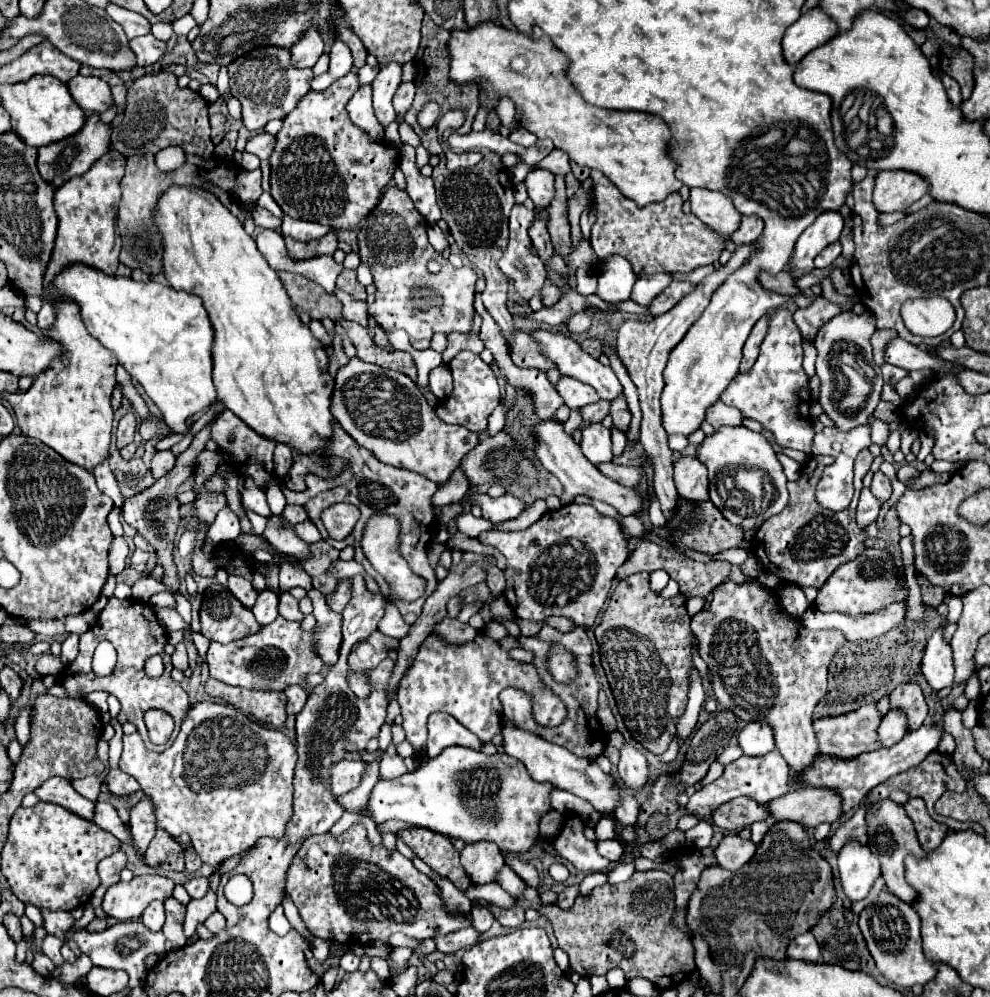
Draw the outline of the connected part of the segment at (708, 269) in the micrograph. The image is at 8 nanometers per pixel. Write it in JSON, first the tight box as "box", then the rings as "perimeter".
{"box":[673,264,715,284],"perimeter":[[[712,264],[696,268],[690,273],[674,273],[673,277],[678,281],[688,281],[694,284],[700,283],[706,276],[715,270]]]}

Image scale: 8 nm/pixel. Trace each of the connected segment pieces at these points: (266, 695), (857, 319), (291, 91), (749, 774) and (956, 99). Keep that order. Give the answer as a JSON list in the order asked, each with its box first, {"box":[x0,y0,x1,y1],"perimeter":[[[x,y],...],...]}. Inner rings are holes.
[{"box":[206,680,286,728],"perimeter":[[[218,680],[206,682],[206,692],[214,698],[220,698],[236,708],[240,708],[250,718],[280,728],[286,722],[286,696],[284,692],[268,692],[268,690],[246,690],[228,684],[220,684]]]},{"box":[814,312,884,432],"perimeter":[[[840,312],[832,320],[828,320],[828,324],[824,324],[824,328],[820,328],[820,332],[816,334],[816,340],[814,340],[816,350],[818,350],[816,374],[822,380],[820,404],[822,404],[824,412],[836,422],[836,428],[838,430],[844,430],[846,432],[846,430],[852,430],[854,426],[866,424],[868,414],[874,412],[874,408],[876,408],[876,404],[880,400],[880,390],[882,390],[882,384],[884,382],[882,382],[880,368],[872,360],[872,344],[870,344],[870,338],[872,338],[874,332],[876,332],[876,320],[872,316],[872,312],[864,312],[864,314]],[[850,346],[854,346],[854,348],[850,348]],[[848,350],[854,352],[854,358],[856,358],[856,354],[862,354],[862,358],[858,358],[858,360],[864,360],[874,370],[874,376],[870,380],[870,392],[864,396],[864,402],[860,406],[854,406],[854,408],[844,406],[844,398],[848,396],[848,390],[850,390],[850,378],[842,370],[842,356]]]},{"box":[228,48,312,132],"perimeter":[[[258,48],[228,66],[230,90],[242,104],[242,120],[250,132],[262,130],[270,120],[284,118],[294,110],[296,102],[310,90],[312,70],[296,70],[290,66],[290,52],[284,48]]]},{"box":[684,749,791,818],"perimeter":[[[774,749],[772,752],[764,754],[764,756],[758,756],[758,758],[756,756],[742,756],[734,762],[730,762],[724,768],[724,774],[718,780],[714,780],[712,784],[702,786],[700,790],[696,790],[696,794],[690,796],[690,800],[684,808],[686,808],[688,814],[696,814],[698,818],[706,818],[720,804],[730,802],[732,798],[738,798],[738,796],[748,796],[748,798],[756,800],[758,804],[766,804],[766,802],[789,792],[791,789],[789,781],[790,768],[778,749]]]},{"box":[940,74,963,106],"perimeter":[[[941,74],[940,80],[945,86],[947,95],[952,104],[954,104],[955,106],[960,106],[963,101],[963,98],[958,83],[946,74]]]}]

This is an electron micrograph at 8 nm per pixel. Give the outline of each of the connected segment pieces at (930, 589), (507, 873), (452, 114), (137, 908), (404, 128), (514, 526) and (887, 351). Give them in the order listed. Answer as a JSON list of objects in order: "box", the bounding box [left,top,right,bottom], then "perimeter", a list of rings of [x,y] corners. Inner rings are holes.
[{"box":[918,578,944,608],"perimeter":[[[918,578],[918,584],[922,586],[922,598],[924,598],[924,604],[926,606],[936,608],[944,600],[944,590],[942,588],[930,586],[926,580],[920,580],[920,578]]]},{"box":[498,866,528,896],"perimeter":[[[504,866],[504,868],[500,870],[500,874],[498,874],[498,884],[500,884],[504,890],[508,890],[512,896],[520,896],[520,894],[524,894],[524,890],[528,888],[526,882],[524,882],[520,876],[516,876],[516,872],[512,872],[512,868],[508,868],[508,866]]]},{"box":[438,110,464,128],"perimeter":[[[450,110],[438,122],[446,122],[446,128],[460,128],[464,122],[464,112],[462,110]]]},{"box":[102,876,174,922],"perimeter":[[[134,876],[130,882],[112,884],[102,900],[102,908],[118,922],[138,918],[152,900],[172,896],[174,882],[164,876]]]},{"box":[398,122,420,148],"perimeter":[[[406,122],[399,125],[398,131],[402,144],[410,145],[414,148],[420,145],[420,137]]]},{"box":[494,500,548,532],"perimeter":[[[537,500],[532,505],[528,505],[518,518],[501,523],[494,529],[504,532],[524,530],[538,521],[546,512],[548,512],[546,501]]]},{"box":[884,336,940,372],"perimeter":[[[900,336],[892,338],[886,348],[884,348],[884,362],[904,368],[904,370],[922,370],[922,368],[930,368],[932,372],[940,370],[940,362],[930,358],[928,352],[920,352],[914,344],[902,340]]]}]

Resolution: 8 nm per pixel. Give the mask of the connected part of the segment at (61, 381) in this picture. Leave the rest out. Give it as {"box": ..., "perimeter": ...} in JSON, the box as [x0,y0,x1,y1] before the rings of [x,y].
{"box":[4,302,116,470],"perimeter":[[[60,302],[60,312],[54,322],[52,340],[64,346],[66,356],[54,360],[52,366],[40,374],[28,392],[4,394],[16,414],[16,422],[24,436],[42,440],[56,450],[64,460],[94,470],[108,458],[110,434],[112,434],[112,390],[116,386],[114,368],[116,358],[98,340],[94,340],[82,320],[78,306],[72,302]]]}

